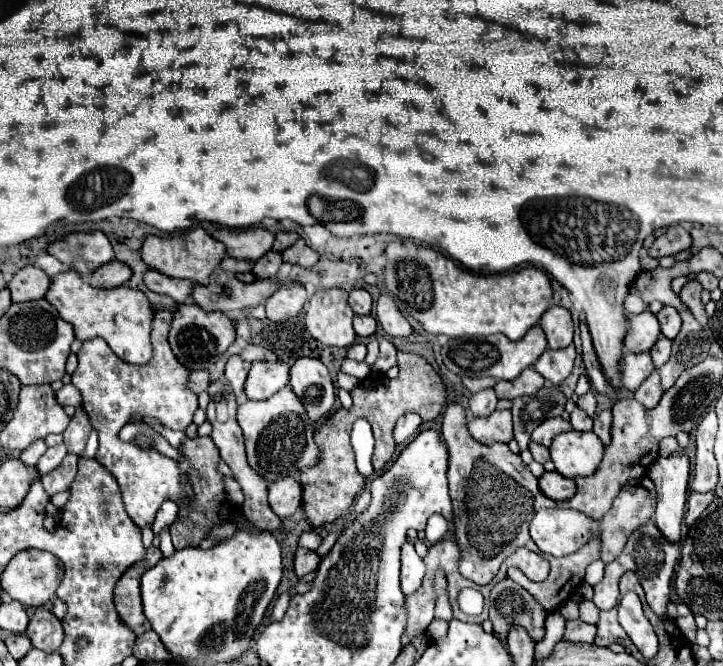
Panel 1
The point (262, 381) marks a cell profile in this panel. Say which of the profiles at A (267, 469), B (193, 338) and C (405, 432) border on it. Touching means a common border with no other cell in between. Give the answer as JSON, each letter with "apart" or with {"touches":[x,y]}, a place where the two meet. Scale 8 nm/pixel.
{"A":{"touches":[265,398]},"B":"apart","C":"apart"}

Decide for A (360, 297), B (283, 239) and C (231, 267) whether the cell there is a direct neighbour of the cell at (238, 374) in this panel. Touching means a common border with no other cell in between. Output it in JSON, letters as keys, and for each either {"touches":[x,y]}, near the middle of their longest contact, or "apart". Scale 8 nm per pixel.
{"A":"apart","B":"apart","C":"apart"}

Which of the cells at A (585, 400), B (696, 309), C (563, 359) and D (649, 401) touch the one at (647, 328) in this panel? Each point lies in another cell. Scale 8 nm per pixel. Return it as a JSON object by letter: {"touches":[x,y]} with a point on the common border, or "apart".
{"A":"apart","B":"apart","C":"apart","D":"apart"}

